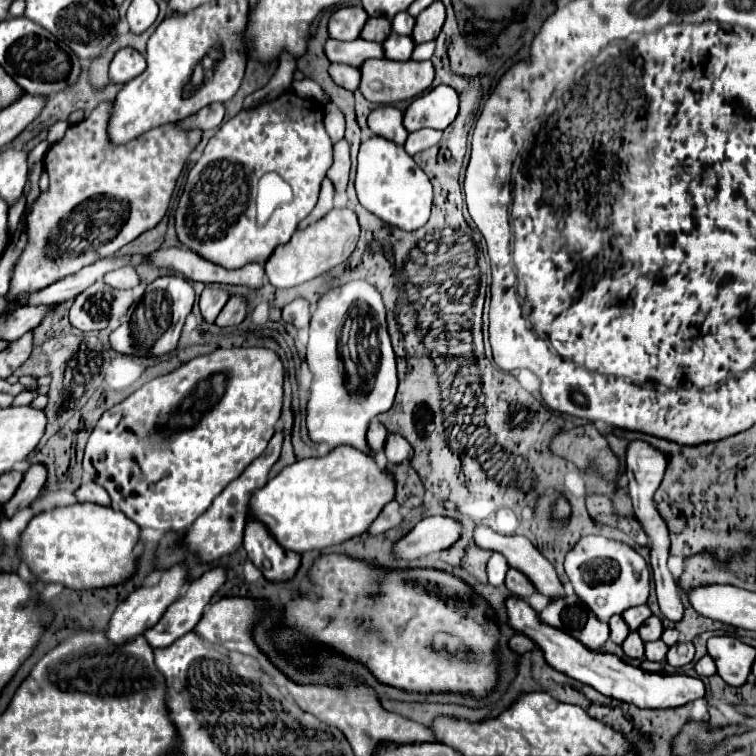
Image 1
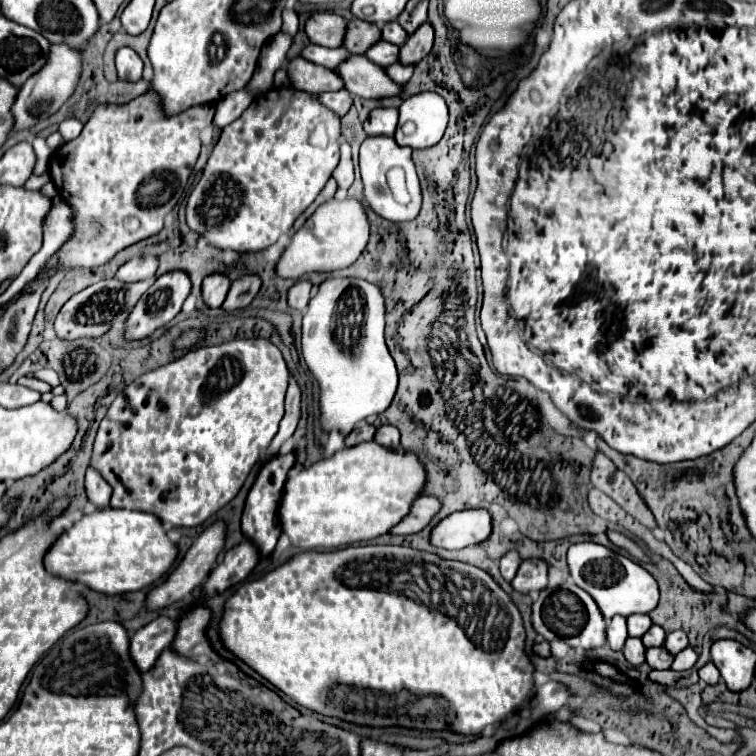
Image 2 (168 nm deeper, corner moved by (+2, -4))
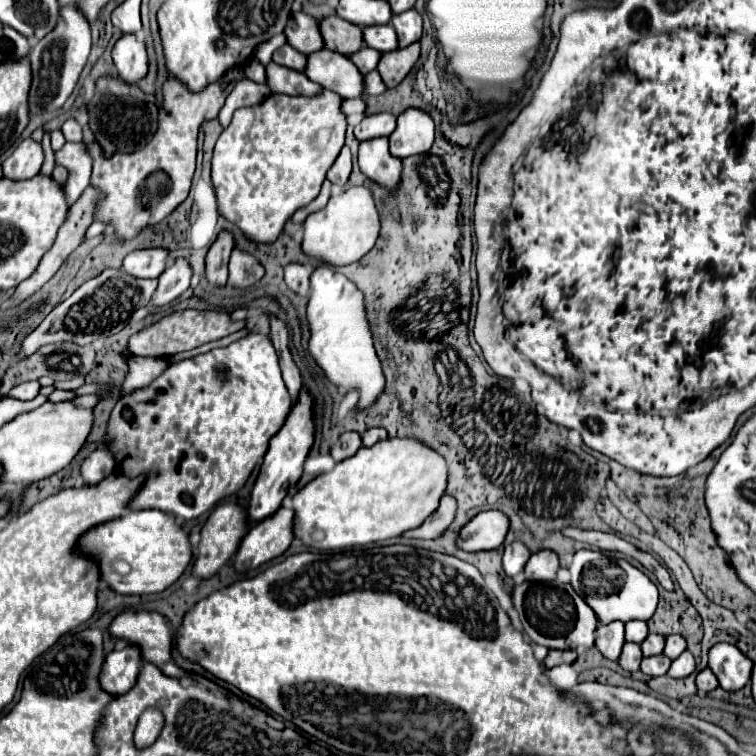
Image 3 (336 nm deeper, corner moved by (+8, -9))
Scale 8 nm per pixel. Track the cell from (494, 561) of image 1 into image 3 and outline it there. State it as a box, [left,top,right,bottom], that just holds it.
[503,542,531,576]

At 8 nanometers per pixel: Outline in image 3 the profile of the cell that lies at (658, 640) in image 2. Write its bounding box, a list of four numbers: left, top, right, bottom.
[641,634,665,656]

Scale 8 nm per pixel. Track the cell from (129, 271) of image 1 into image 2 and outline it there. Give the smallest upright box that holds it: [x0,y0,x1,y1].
[115,257,157,283]

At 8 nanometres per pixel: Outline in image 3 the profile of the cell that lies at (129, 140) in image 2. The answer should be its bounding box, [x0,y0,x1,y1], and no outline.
[55,66,245,238]

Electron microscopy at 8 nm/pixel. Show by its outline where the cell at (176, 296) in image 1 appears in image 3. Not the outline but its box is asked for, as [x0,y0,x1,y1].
[153,258,191,306]

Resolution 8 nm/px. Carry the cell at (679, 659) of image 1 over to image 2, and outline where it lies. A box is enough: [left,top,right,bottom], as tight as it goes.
[671,647,697,671]

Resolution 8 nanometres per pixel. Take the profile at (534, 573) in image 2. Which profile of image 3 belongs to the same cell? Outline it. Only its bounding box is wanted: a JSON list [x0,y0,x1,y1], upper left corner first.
[525,550,559,580]

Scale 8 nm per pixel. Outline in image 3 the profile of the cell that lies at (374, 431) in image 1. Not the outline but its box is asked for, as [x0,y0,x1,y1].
[331,432,361,462]

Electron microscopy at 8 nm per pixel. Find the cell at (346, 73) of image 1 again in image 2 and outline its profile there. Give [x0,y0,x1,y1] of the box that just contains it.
[287,57,343,93]

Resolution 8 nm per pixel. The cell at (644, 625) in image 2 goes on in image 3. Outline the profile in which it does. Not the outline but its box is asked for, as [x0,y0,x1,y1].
[625,620,649,644]

